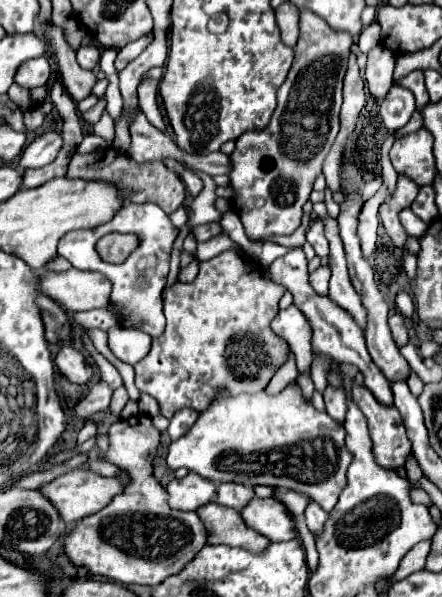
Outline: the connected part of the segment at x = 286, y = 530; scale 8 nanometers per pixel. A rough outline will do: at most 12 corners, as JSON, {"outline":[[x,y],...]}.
{"outline":[[275,498],[251,500],[241,516],[271,542],[299,538]]}

